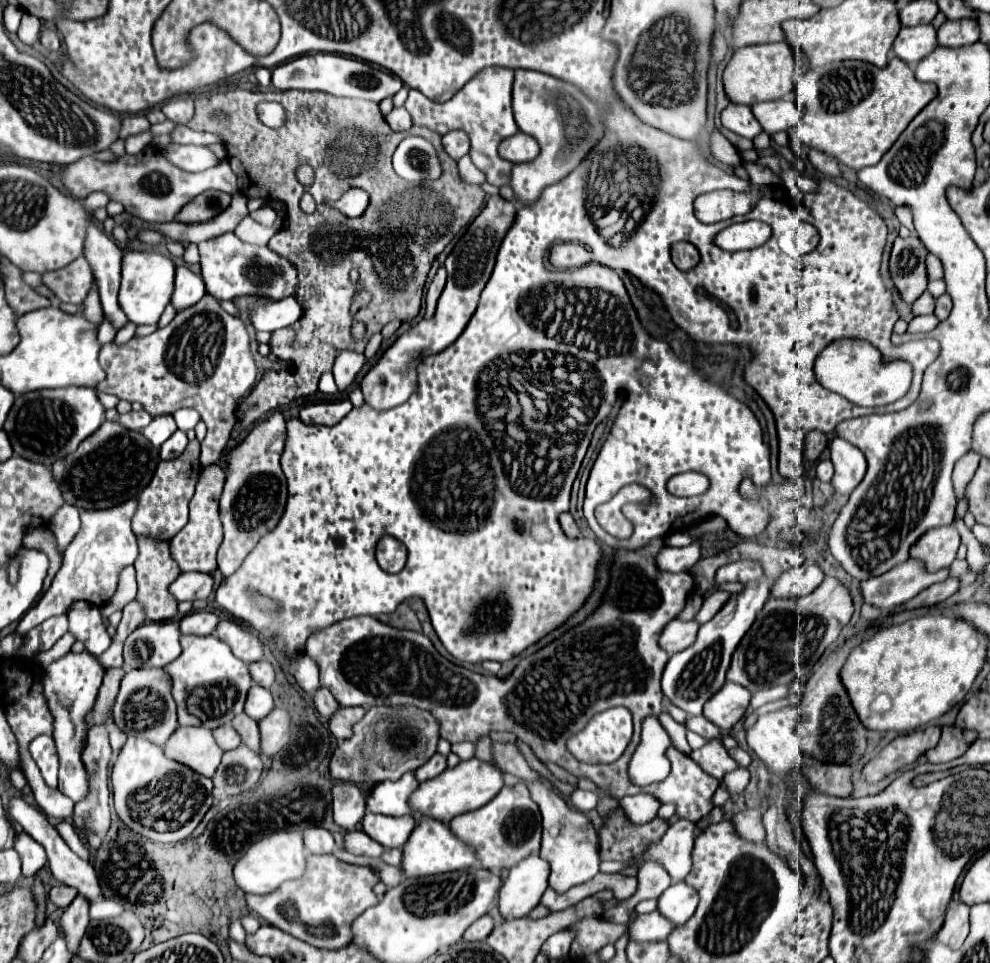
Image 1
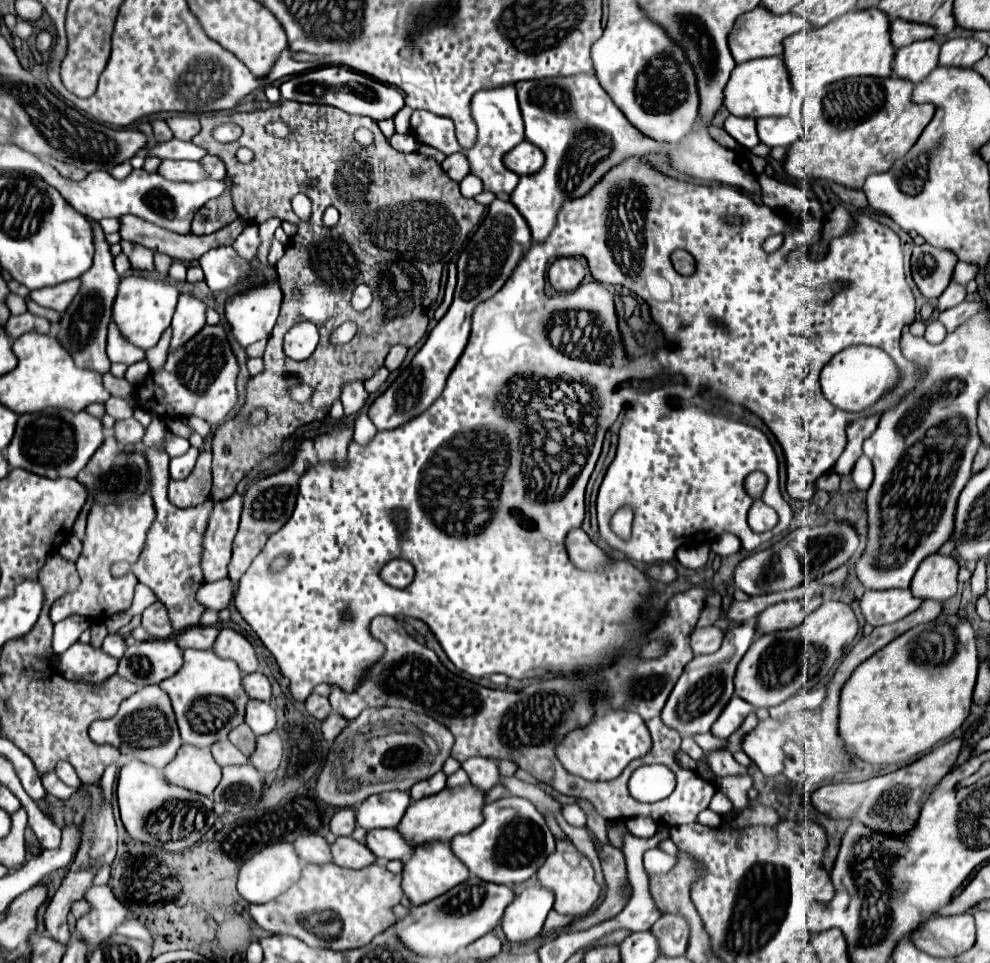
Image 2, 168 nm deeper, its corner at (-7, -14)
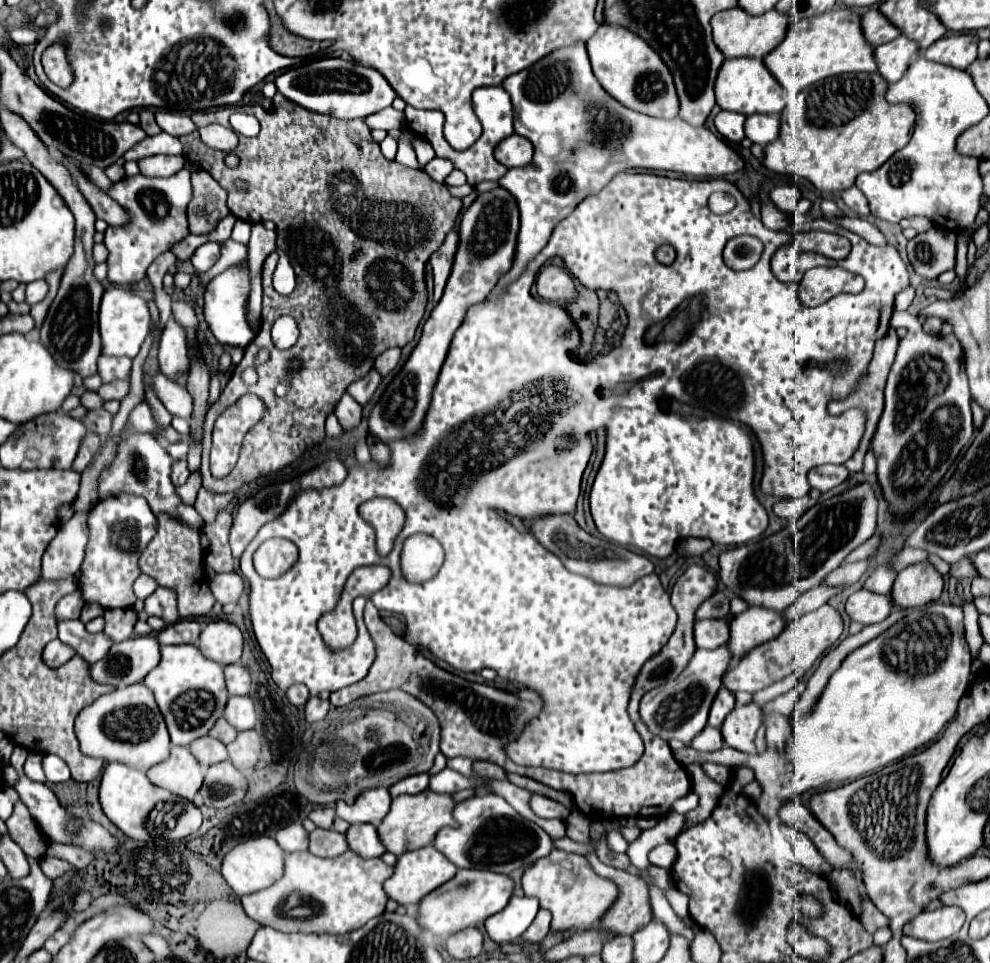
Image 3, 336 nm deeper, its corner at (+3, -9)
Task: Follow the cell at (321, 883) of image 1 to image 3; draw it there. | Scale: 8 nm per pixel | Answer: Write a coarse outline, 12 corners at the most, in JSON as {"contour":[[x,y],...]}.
{"contour":[[287,853],[241,897],[259,925],[345,935],[385,911],[393,867]]}

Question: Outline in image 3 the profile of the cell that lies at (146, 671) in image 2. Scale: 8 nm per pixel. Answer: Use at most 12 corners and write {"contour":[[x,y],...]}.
{"contour":[[155,635],[113,643],[89,665],[97,683],[127,687],[159,665]]}

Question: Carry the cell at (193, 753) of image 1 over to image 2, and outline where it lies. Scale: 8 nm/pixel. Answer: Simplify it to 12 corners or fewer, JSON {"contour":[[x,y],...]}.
{"contour":[[183,744],[165,776],[211,796],[221,780],[209,748]]}

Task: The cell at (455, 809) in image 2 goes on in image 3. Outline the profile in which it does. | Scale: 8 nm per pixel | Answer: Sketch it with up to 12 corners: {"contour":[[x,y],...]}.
{"contour":[[451,795],[395,797],[377,827],[397,857],[455,827]]}

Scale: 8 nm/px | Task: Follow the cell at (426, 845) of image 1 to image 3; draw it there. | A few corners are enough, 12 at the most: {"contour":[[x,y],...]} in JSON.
{"contour":[[433,845],[407,851],[383,883],[399,905],[419,903],[457,867]]}

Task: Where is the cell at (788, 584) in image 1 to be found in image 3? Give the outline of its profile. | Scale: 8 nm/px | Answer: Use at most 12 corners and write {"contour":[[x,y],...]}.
{"contour":[[749,607],[731,621],[733,663],[785,629],[781,611]]}

